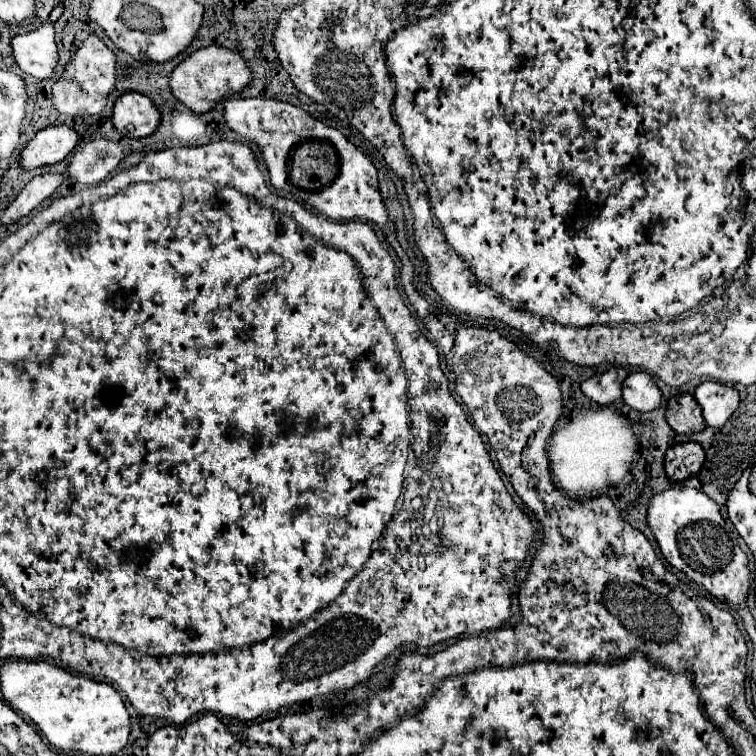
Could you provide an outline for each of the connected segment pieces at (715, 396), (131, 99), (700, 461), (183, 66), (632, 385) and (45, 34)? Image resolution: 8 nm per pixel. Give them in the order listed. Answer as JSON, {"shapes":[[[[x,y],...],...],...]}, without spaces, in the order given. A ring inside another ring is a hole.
{"shapes":[[[[714,381],[700,383],[694,391],[694,399],[702,407],[706,425],[716,429],[722,427],[738,409],[738,391],[734,387]]],[[[130,91],[114,103],[112,121],[124,137],[148,137],[158,129],[160,119],[162,115],[148,95]]],[[[678,443],[666,453],[666,475],[672,483],[682,483],[700,473],[704,465],[704,449],[698,443]]],[[[202,47],[198,51],[194,51],[192,55],[188,55],[170,75],[170,89],[174,93],[174,97],[184,103],[188,109],[192,109],[194,113],[202,115],[212,111],[222,99],[226,99],[232,93],[240,93],[242,89],[246,89],[252,81],[252,69],[248,67],[248,63],[240,57],[240,53],[224,49],[224,47]]],[[[630,373],[622,383],[622,399],[628,407],[648,413],[660,407],[662,393],[648,373]]],[[[44,23],[40,29],[22,33],[12,39],[14,59],[20,69],[36,79],[48,79],[58,67],[58,49],[54,41],[52,23]]]]}

